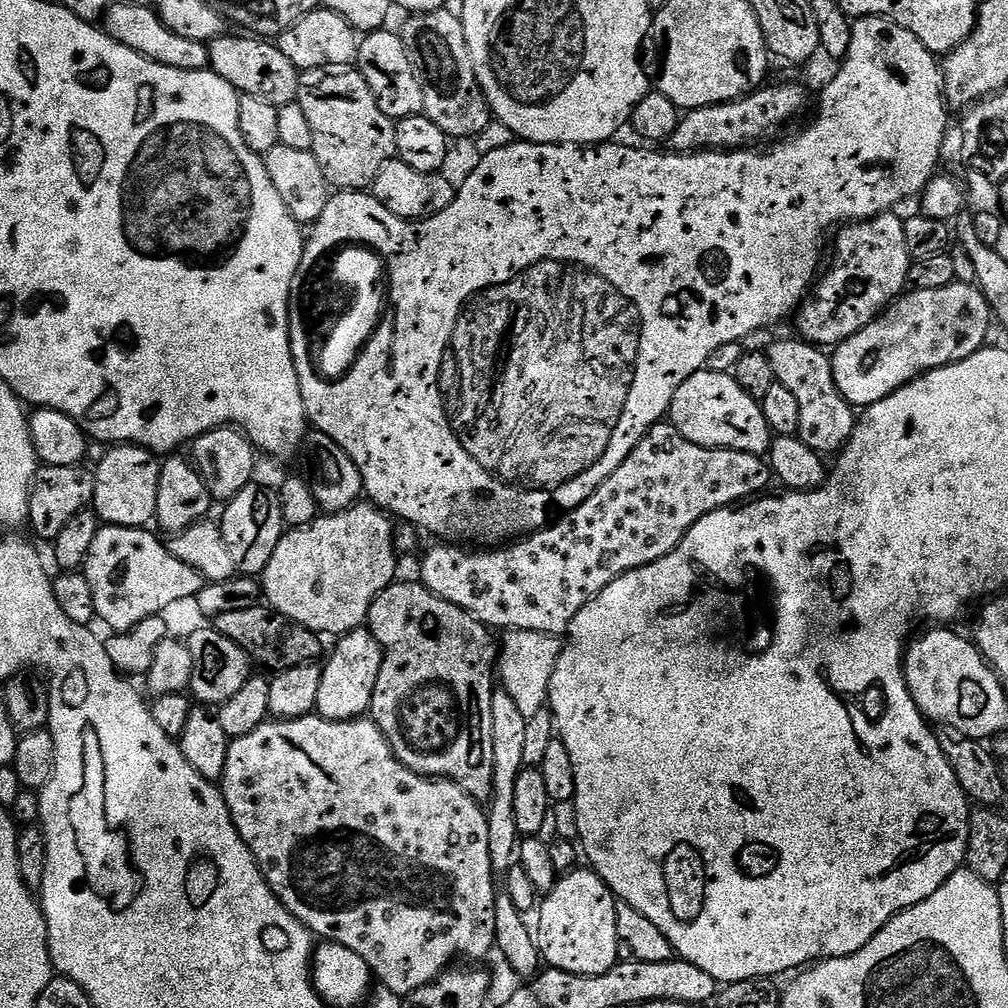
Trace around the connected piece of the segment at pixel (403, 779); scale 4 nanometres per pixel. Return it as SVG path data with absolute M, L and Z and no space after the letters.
M313 714L303 716L297 720L273 719L271 722L262 723L258 726L258 730L254 730L245 736L235 737L229 743L228 753L226 754L226 770L224 771L224 779L222 781L222 791L226 806L232 815L234 826L240 835L240 840L250 850L253 858L256 859L260 873L264 875L264 881L268 883L272 893L282 902L282 906L288 910L289 914L295 920L303 922L313 937L319 938L321 941L332 941L341 944L358 954L363 962L366 962L366 966L369 967L373 977L377 981L381 980L384 983L381 985L387 991L394 993L395 996L406 998L411 992L418 990L422 986L426 986L431 980L437 980L442 973L449 971L457 962L480 962L476 960L482 959L488 951L493 951L496 943L496 893L498 891L498 885L496 885L497 877L493 873L492 859L490 858L490 826L488 825L487 811L482 807L481 801L476 800L470 794L466 794L466 790L459 788L452 780L419 776L416 772L410 771L406 766L402 766L402 762L398 762L398 758L390 750L390 746L386 742L384 735L380 733L380 728L377 727L372 719L324 720L321 716Z

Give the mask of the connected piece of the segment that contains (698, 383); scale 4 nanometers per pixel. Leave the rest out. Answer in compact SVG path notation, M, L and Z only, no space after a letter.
M701 370L686 378L672 399L670 423L698 446L729 448L751 456L763 457L774 439L759 400L750 398L750 394L738 386L735 375L726 372Z

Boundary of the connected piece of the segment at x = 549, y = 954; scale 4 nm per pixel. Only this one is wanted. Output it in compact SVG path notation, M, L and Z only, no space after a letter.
M573 870L565 872L557 879L551 892L539 901L540 917L534 924L534 935L543 963L550 968L557 968L575 976L597 976L606 974L621 959L622 945L618 938L616 905L618 903L604 879L591 870Z

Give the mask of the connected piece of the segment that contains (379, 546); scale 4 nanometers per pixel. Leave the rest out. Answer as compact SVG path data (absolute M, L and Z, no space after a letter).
M357 502L342 512L320 514L306 526L285 531L283 538L281 538L274 550L274 554L270 554L270 562L262 573L262 596L266 601L267 607L273 608L278 614L282 614L286 618L298 622L302 627L309 628L312 632L323 634L325 637L328 635L332 636L331 638L339 638L361 627L368 619L368 611L374 602L374 598L378 598L378 594L382 590L389 588L397 579L396 556L398 557L398 549L396 547L394 527L392 528L391 523L393 524L393 521L385 513L381 512L375 504L371 502Z

